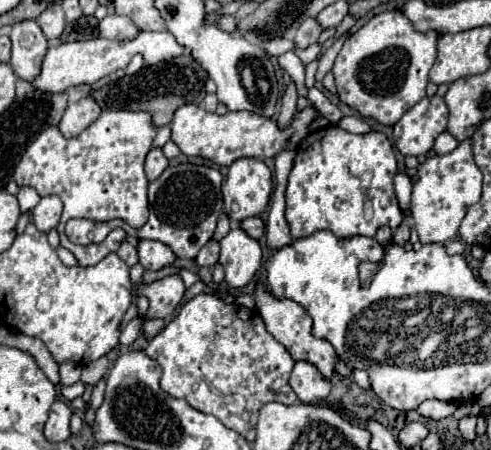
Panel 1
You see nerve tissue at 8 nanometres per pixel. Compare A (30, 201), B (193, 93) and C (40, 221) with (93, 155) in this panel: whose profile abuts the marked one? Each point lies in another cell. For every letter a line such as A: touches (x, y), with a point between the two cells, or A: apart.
A: touches (33, 188)
B: touches (135, 110)
C: touches (62, 206)

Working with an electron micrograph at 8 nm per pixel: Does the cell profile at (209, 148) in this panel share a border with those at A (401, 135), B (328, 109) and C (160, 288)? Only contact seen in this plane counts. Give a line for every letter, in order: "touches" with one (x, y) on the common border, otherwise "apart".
A: apart
B: touches (316, 108)
C: apart

